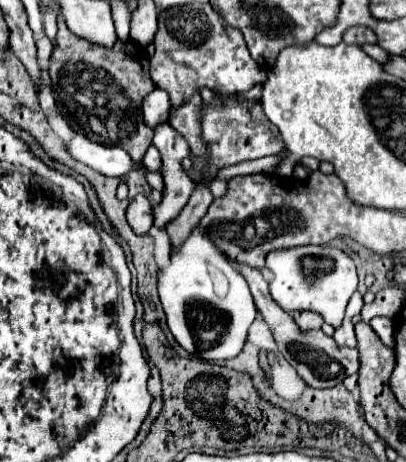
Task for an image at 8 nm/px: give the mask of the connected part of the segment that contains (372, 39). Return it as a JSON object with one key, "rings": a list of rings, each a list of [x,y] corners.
{"rings":[[[351,26],[351,30],[345,30],[343,34],[345,44],[377,44],[377,36],[373,30],[367,30],[367,26]]]}

